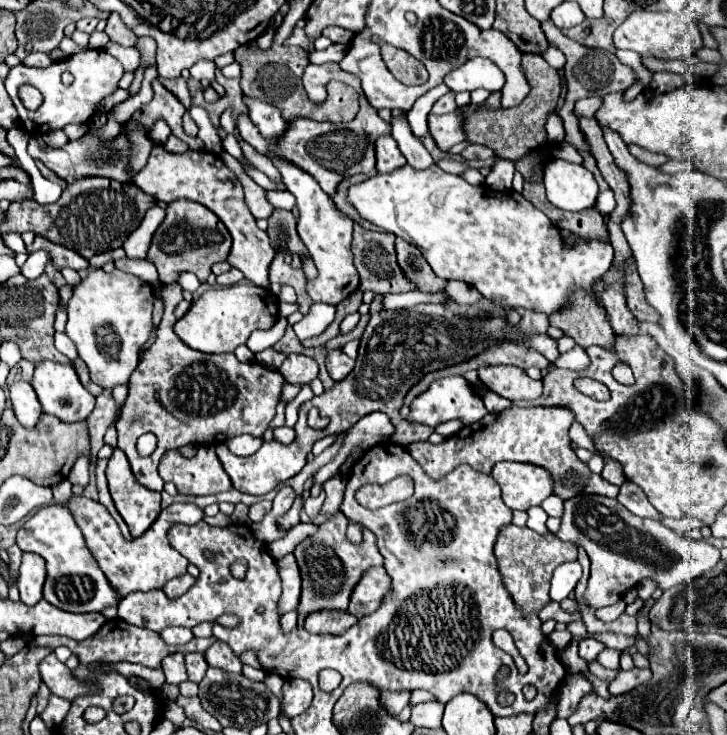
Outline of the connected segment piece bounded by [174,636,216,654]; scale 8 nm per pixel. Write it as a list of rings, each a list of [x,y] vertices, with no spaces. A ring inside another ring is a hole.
[[[212,636],[212,638],[192,638],[188,644],[184,644],[184,646],[176,646],[174,652],[184,652],[184,654],[186,654],[186,652],[194,652],[194,650],[196,650],[196,652],[204,654],[212,642],[216,642],[214,636]]]

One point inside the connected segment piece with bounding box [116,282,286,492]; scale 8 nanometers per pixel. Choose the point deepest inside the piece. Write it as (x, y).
(184, 397)

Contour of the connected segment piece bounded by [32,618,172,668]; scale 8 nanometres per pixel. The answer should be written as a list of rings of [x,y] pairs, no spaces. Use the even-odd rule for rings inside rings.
[[[106,620],[104,626],[100,628],[100,632],[96,632],[92,638],[86,638],[82,642],[76,642],[76,640],[68,640],[64,636],[36,636],[34,642],[36,646],[48,646],[48,648],[58,648],[58,646],[68,646],[72,650],[72,654],[78,656],[78,660],[82,664],[92,664],[92,662],[110,662],[110,664],[116,664],[116,662],[134,662],[134,664],[144,664],[148,668],[160,668],[162,660],[172,652],[172,648],[168,644],[164,644],[164,640],[148,630],[148,628],[138,628],[138,626],[132,626],[124,620]]]

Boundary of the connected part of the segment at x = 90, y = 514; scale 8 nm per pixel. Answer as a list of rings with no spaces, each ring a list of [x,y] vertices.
[[[72,496],[66,502],[66,508],[72,512],[76,526],[84,534],[84,542],[88,550],[96,558],[100,570],[106,574],[110,586],[118,592],[120,600],[126,598],[130,592],[158,590],[168,580],[186,574],[188,560],[170,546],[166,534],[176,522],[200,522],[204,518],[204,510],[198,508],[196,504],[172,504],[166,510],[162,510],[158,520],[146,530],[146,534],[142,534],[136,540],[126,542],[120,534],[116,520],[110,516],[110,512],[100,502],[94,502],[84,496]]]

